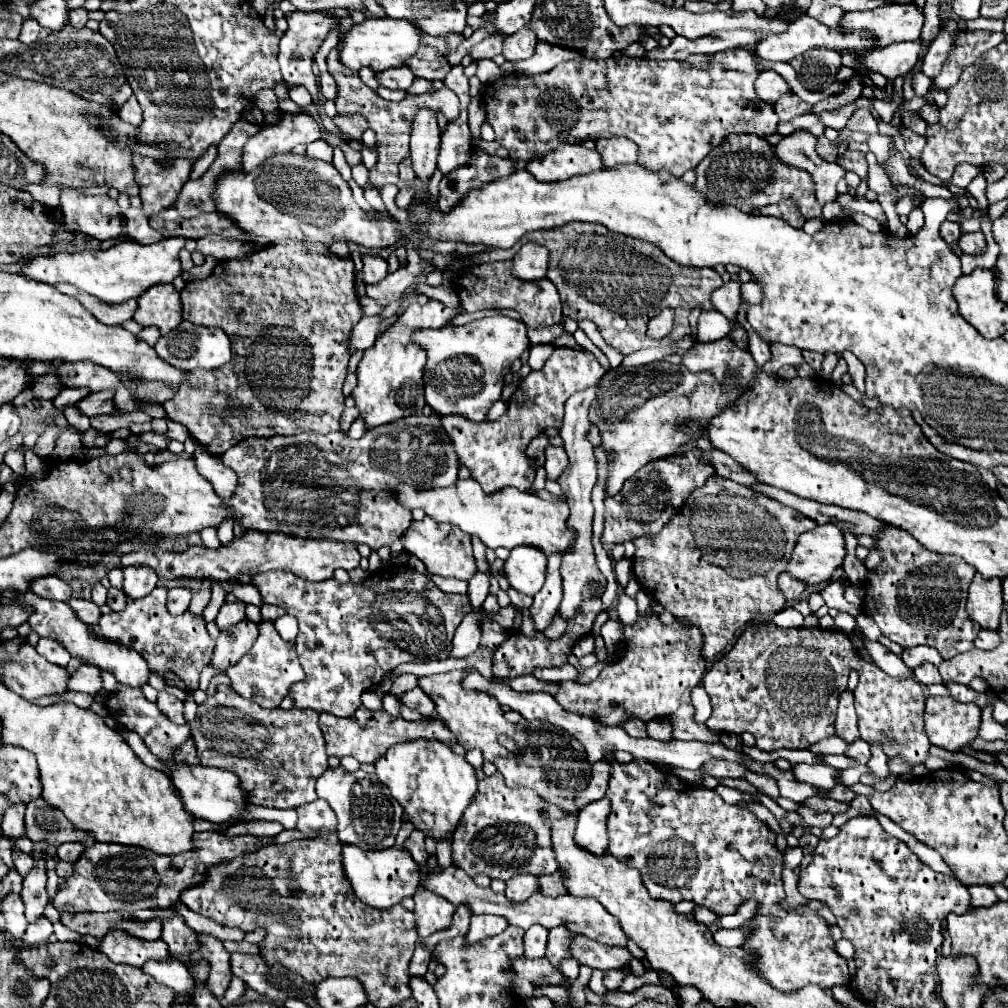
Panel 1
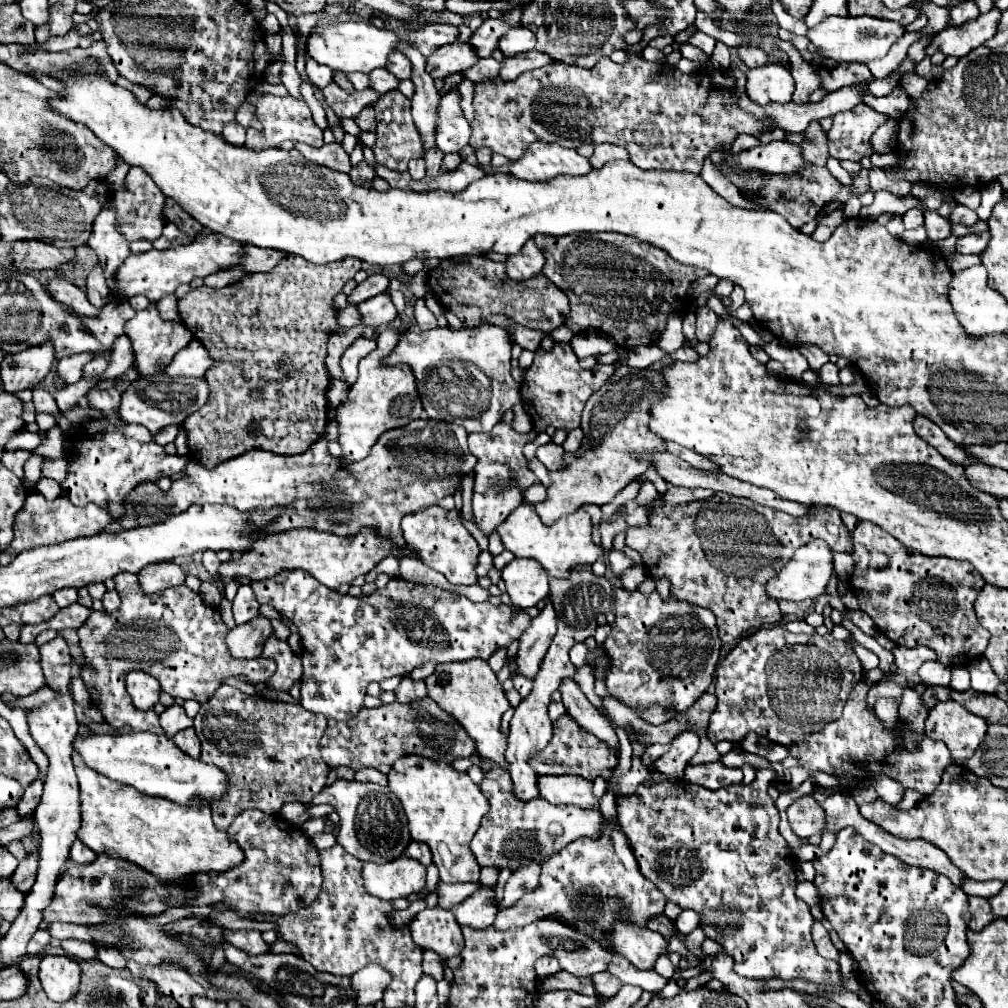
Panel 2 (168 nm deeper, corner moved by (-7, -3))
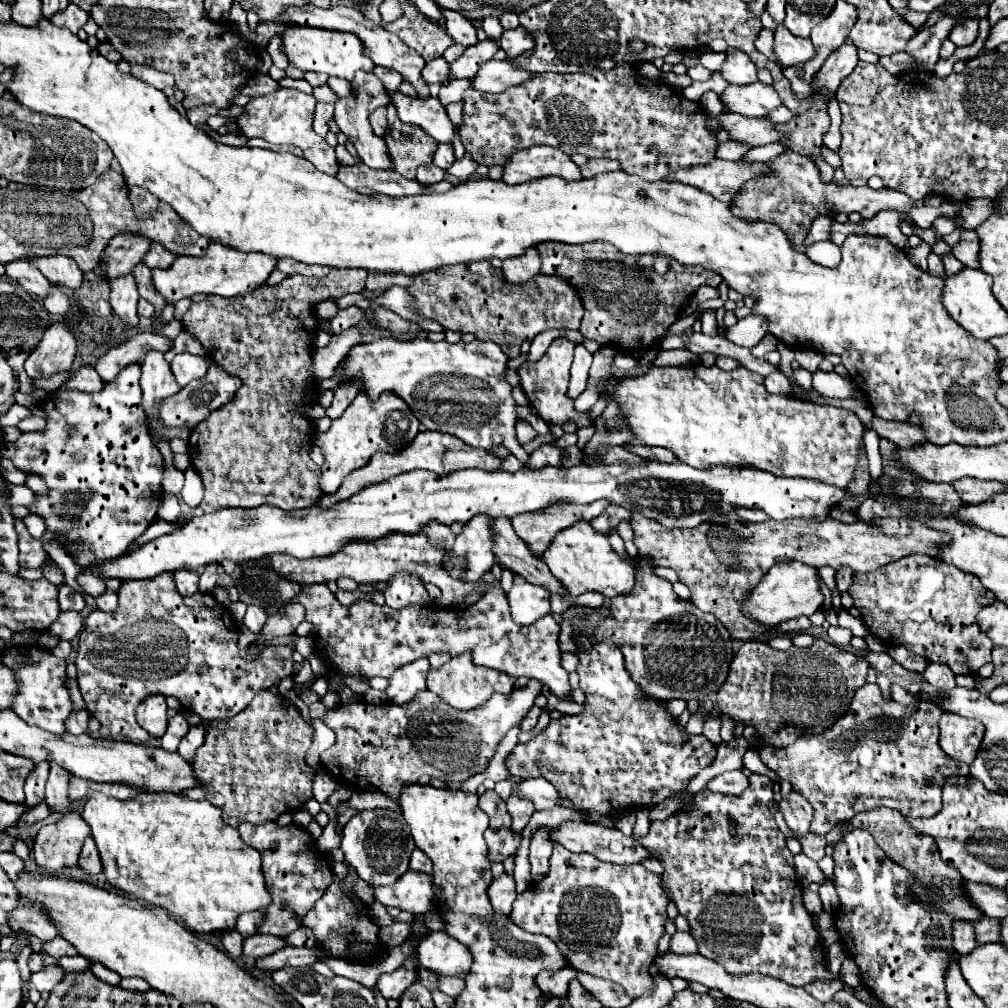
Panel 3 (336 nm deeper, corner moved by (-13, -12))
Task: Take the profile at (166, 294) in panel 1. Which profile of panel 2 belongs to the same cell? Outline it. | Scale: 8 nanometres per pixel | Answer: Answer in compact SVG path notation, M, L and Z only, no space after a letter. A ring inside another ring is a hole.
M154 305L150 309L138 311L124 325L124 333L132 339L132 349L134 349L134 355L136 355L136 367L138 367L142 377L152 377L152 375L162 373L164 367L170 365L170 359L174 357L174 353L178 353L182 347L186 347L186 343L192 341L190 331L182 323L178 323L178 321L162 321Z

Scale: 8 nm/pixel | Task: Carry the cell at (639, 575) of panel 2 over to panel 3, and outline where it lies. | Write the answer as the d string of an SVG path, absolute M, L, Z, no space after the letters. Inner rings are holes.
M588 522L574 524L552 540L552 546L540 556L540 560L550 568L550 572L564 584L564 590L570 596L580 596L590 590L598 590L604 596L618 596L626 594L634 588L634 570L628 562L620 560L608 544L608 538L596 532Z

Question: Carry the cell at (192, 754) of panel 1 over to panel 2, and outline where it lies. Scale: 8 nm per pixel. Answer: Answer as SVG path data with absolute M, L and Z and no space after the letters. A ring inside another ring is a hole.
M192 727L176 733L172 739L174 739L174 743L176 743L186 755L198 759L198 755L200 755L200 743L198 743L198 737L196 737L196 733L194 733Z

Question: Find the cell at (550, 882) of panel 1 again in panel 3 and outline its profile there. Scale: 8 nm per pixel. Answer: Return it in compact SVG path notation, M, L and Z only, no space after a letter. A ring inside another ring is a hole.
M554 846L550 856L550 870L540 882L530 882L528 888L518 894L510 920L532 934L544 934L552 938L570 964L586 974L608 978L620 984L628 996L638 998L654 984L650 964L658 954L658 940L664 934L668 896L660 886L660 876L648 872L640 864L608 864L596 858L580 858L562 846Z

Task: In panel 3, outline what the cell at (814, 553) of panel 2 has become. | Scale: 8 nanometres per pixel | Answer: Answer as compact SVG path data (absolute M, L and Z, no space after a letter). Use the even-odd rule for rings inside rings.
M788 562L774 564L760 584L752 590L752 596L746 600L744 614L752 620L758 620L762 626L778 626L784 620L792 620L798 616L812 616L822 608L824 594L820 590L820 574L818 568L804 562Z

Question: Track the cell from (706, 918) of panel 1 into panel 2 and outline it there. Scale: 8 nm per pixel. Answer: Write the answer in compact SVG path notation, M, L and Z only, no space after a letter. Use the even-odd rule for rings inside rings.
M682 911L674 923L682 935L688 935L692 929L698 927L698 915L694 911Z

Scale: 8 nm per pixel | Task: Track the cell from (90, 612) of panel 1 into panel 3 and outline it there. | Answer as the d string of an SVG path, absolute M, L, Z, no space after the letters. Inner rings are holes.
M62 612L56 624L52 624L46 632L64 640L74 640L82 632L82 626L84 626L84 620L78 612Z

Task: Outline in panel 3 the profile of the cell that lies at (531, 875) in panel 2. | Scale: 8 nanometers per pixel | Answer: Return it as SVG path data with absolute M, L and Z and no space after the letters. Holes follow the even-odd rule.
M542 826L534 832L530 842L530 864L532 864L532 880L540 880L544 872L548 872L548 860L552 854L552 844L548 842L548 828Z

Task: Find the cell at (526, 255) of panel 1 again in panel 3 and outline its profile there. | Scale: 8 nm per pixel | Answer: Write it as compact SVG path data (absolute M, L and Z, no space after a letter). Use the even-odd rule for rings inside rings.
M528 248L528 252L516 260L504 260L502 274L510 284L524 284L532 276L538 276L540 274L538 248Z

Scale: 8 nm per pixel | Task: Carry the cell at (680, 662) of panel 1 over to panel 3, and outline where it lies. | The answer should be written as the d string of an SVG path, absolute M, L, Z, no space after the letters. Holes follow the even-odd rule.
M638 560L638 566L636 586L630 594L612 598L610 614L596 628L594 638L610 638L620 644L618 648L626 654L626 668L646 696L668 702L672 698L700 700L716 694L732 662L728 630L712 614L704 614L688 600L676 596L668 580L650 572L652 566L646 560Z

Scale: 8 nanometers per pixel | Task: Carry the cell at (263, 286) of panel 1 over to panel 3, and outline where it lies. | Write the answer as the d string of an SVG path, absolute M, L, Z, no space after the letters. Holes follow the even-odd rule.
M330 270L324 278L288 276L278 286L260 286L244 296L220 298L210 296L202 302L194 302L182 318L184 330L190 332L212 356L214 364L224 368L230 376L242 380L242 388L236 396L212 412L204 422L192 428L188 446L190 460L204 482L204 502L216 506L256 508L260 504L276 504L284 510L308 508L320 494L320 468L310 460L308 450L316 438L314 420L308 418L308 410L314 406L320 394L312 376L312 340L318 332L318 320L314 308L322 300L342 298L350 292L362 292L368 272L364 270Z

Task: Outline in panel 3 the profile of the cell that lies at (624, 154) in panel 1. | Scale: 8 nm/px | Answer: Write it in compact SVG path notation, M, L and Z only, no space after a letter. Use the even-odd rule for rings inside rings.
M588 160L586 166L580 168L582 170L582 176L584 178L592 178L596 174L602 174L602 172L614 172L614 170L620 170L620 164L616 164L616 160Z

